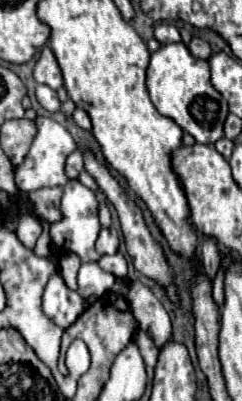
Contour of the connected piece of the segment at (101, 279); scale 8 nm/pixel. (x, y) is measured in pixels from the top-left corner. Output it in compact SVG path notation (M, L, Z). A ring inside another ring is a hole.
M83 263L79 269L77 281L79 281L81 297L87 299L91 295L101 297L101 295L105 295L105 291L111 291L115 277L109 275L107 271L103 271L99 267L99 263Z

